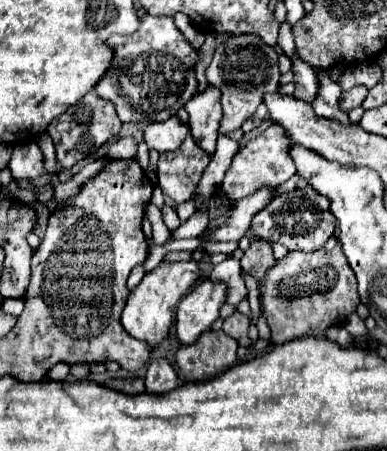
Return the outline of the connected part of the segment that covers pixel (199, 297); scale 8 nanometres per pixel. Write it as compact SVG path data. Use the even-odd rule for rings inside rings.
M199 282L179 304L175 330L181 344L193 344L199 334L211 328L219 318L219 308L225 302L225 286L221 282Z

